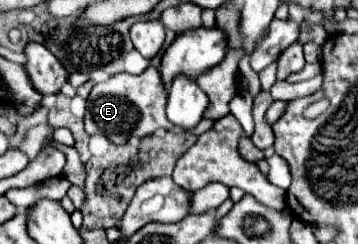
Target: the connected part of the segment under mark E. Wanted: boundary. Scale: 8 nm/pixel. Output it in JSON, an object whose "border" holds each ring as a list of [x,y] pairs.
{"border":[[[148,66],[142,74],[132,76],[126,72],[114,74],[110,80],[96,84],[88,96],[88,106],[86,106],[86,132],[92,134],[102,134],[114,144],[124,144],[128,138],[144,138],[154,134],[154,130],[164,128],[164,130],[174,130],[174,124],[166,118],[166,88],[162,84],[162,76],[154,66]]]}

